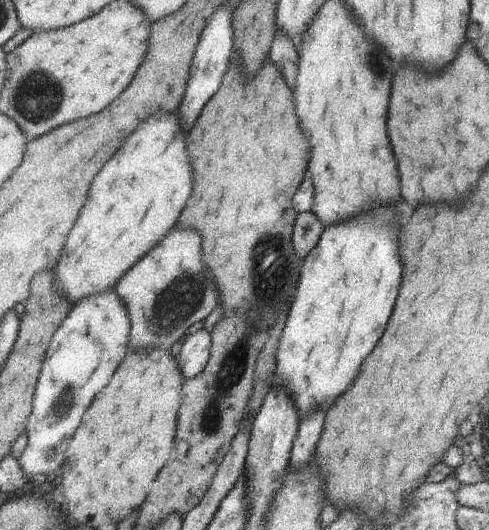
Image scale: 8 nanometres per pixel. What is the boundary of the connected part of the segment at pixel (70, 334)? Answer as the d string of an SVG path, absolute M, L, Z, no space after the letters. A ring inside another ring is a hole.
M116 288L88 296L84 302L72 307L67 320L55 332L43 361L35 404L27 422L29 441L22 458L19 458L26 475L48 474L64 464L66 450L82 424L86 410L96 394L112 382L116 370L127 357L131 330L127 303L116 294Z

